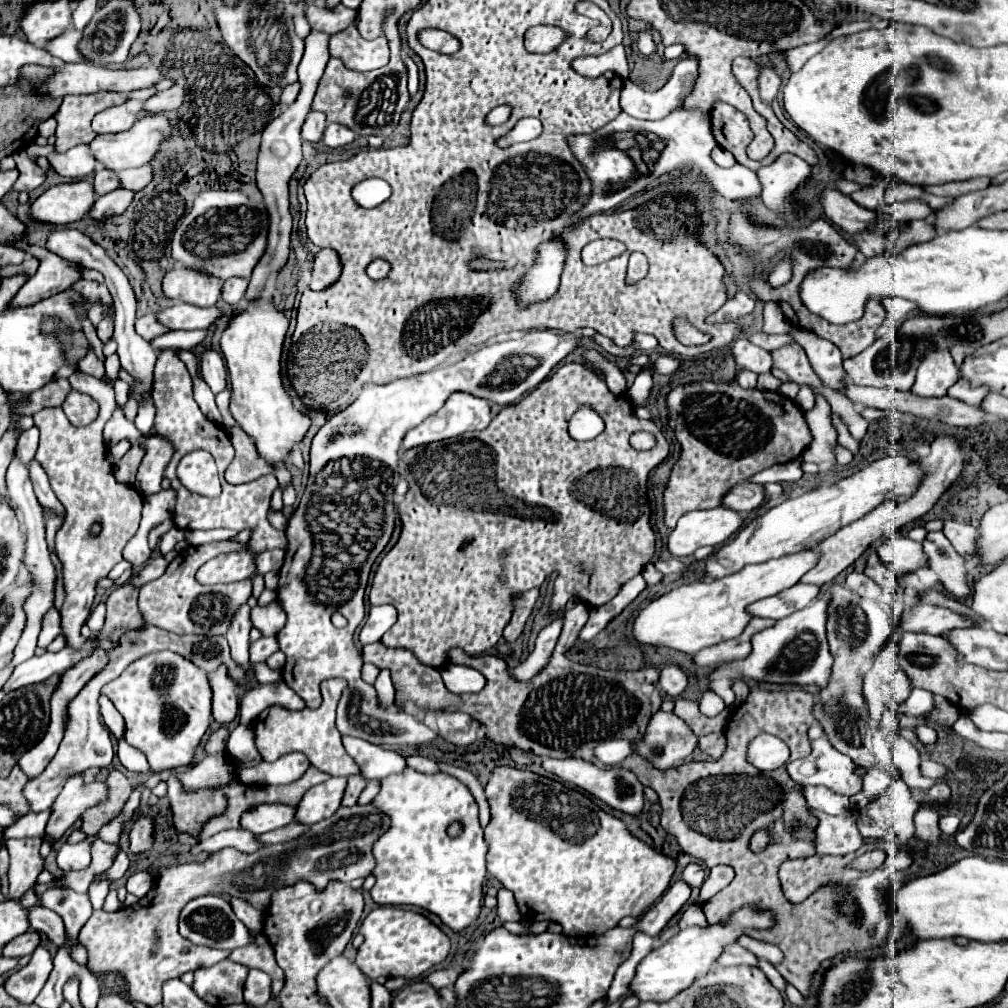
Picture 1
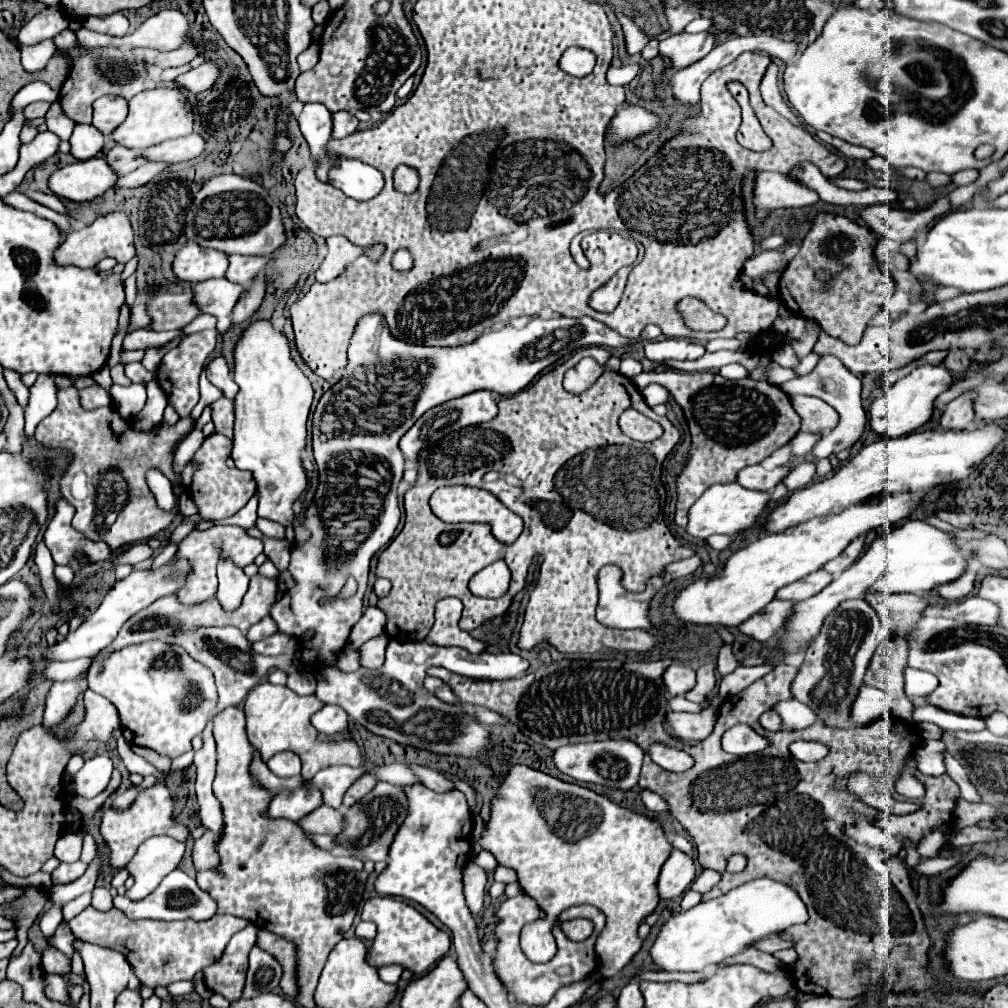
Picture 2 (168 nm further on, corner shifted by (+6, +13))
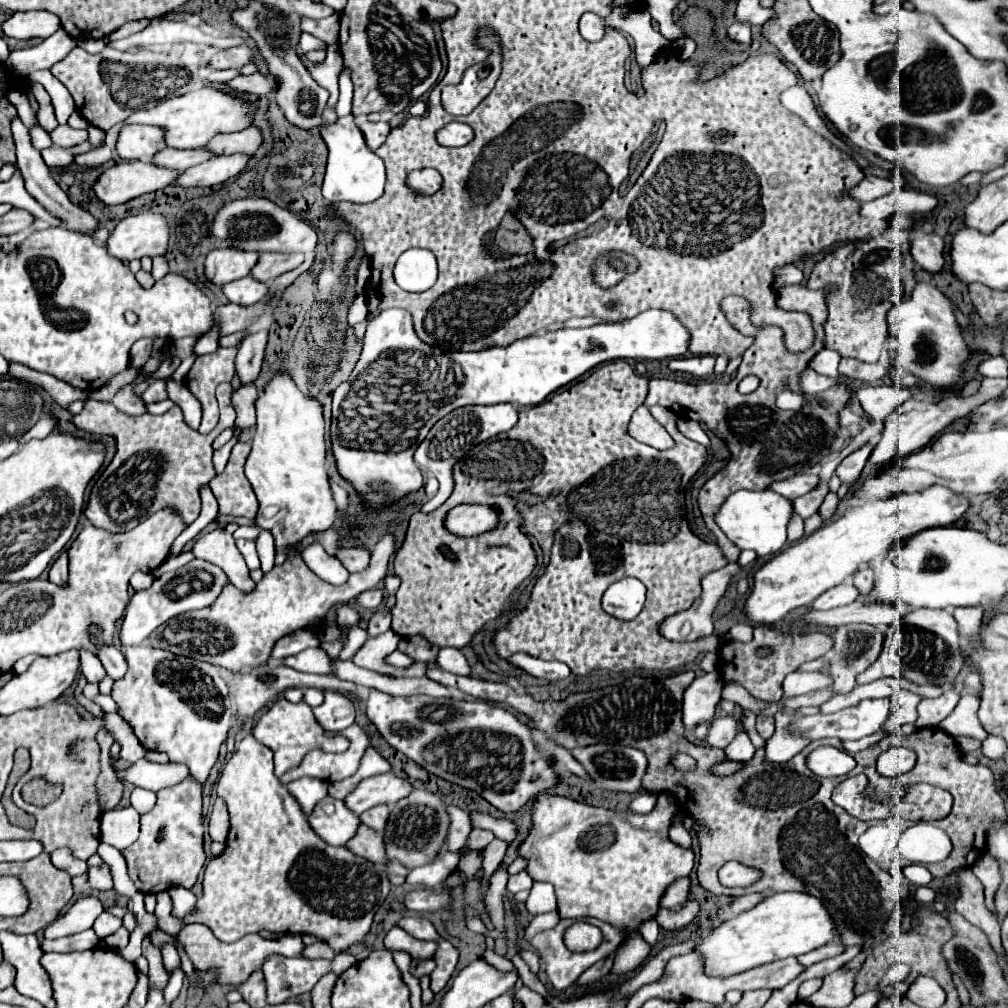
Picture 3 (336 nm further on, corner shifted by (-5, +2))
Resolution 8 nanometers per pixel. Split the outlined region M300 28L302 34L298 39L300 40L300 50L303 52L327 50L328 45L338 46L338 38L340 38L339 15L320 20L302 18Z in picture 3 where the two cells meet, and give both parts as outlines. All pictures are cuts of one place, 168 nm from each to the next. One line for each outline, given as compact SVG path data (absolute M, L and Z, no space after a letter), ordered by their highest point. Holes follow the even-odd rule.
M333 15L320 20L302 18L300 20L300 28L302 32L318 37L319 40L323 40L328 45L338 46L338 38L340 38L339 15Z
M302 32L298 37L300 40L300 50L303 52L309 52L314 50L327 50L328 44L323 40L319 40L318 37L311 36L310 33Z

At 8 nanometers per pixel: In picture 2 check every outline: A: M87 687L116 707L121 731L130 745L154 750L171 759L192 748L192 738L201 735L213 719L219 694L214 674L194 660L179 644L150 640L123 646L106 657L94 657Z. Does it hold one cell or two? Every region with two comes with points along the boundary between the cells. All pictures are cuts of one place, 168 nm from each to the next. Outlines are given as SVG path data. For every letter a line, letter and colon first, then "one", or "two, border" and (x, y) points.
A: one

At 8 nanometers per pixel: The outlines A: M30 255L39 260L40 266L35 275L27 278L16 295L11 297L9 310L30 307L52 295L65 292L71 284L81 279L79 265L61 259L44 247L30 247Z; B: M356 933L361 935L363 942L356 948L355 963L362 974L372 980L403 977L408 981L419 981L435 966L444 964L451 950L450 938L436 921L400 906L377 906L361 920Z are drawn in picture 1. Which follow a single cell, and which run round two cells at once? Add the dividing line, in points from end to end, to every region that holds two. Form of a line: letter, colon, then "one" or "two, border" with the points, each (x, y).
A: one
B: one

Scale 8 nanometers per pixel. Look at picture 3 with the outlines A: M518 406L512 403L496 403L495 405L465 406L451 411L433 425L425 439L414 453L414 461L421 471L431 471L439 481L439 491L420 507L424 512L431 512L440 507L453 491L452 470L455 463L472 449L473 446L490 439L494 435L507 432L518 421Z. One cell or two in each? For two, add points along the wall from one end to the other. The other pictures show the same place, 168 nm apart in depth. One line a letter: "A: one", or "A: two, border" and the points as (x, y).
A: one

